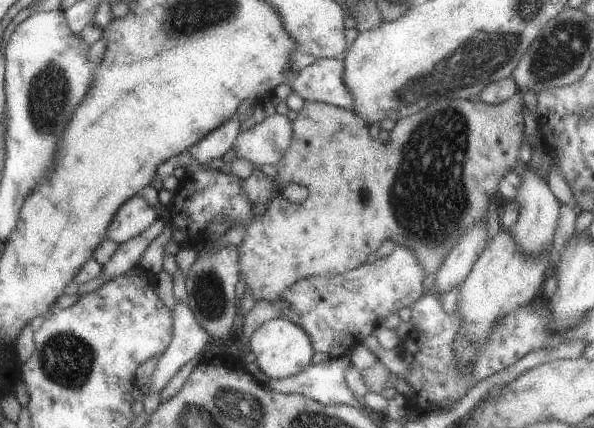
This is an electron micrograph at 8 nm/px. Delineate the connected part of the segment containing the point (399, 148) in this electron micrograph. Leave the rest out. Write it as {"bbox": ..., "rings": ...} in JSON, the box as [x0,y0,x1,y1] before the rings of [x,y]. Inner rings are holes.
{"bbox":[236,91,524,301],"rings":[[[519,91],[513,92],[511,97],[495,105],[487,105],[479,100],[471,102],[470,100],[452,100],[441,96],[423,109],[397,120],[393,128],[388,131],[388,139],[382,141],[369,136],[367,124],[349,110],[321,102],[304,102],[303,108],[296,113],[295,119],[290,123],[292,134],[289,147],[284,152],[284,156],[274,165],[277,170],[277,177],[275,177],[277,183],[272,180],[275,194],[265,203],[263,213],[257,214],[245,225],[241,243],[236,247],[238,275],[244,274],[245,289],[253,291],[256,301],[261,298],[264,301],[271,301],[273,298],[280,297],[280,293],[297,280],[313,276],[332,276],[361,265],[366,261],[367,255],[374,254],[381,243],[387,239],[393,241],[397,246],[406,247],[415,256],[422,269],[424,279],[425,276],[433,275],[442,264],[443,258],[450,252],[452,245],[466,232],[466,229],[484,221],[489,204],[495,200],[495,204],[500,206],[505,201],[499,195],[496,197],[495,194],[499,192],[497,185],[501,177],[513,170],[519,161],[519,147],[521,147],[521,139],[524,137],[523,106],[522,94]],[[289,184],[302,185],[309,191],[309,195],[301,203],[292,204],[276,194],[277,191]]]}

